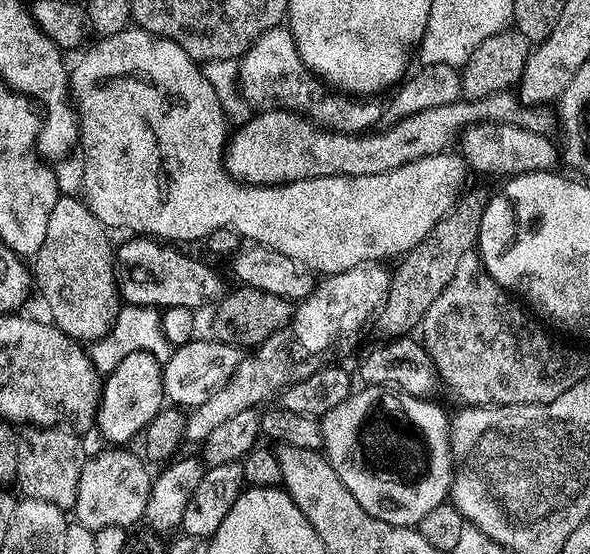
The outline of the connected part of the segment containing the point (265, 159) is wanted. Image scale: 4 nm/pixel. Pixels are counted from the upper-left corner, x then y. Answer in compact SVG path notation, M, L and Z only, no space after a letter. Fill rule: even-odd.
M501 91L495 95L489 95L483 99L466 99L459 101L452 105L440 105L440 109L424 109L420 113L412 113L408 117L404 117L399 123L389 124L385 129L387 131L375 130L373 133L361 134L346 134L342 131L330 130L329 127L319 125L315 120L307 117L305 114L296 111L280 111L277 109L266 109L261 113L255 114L248 122L241 124L237 128L238 131L229 136L228 144L226 147L226 154L224 156L224 166L229 175L233 175L235 179L243 183L252 183L259 186L273 186L276 183L291 183L297 179L311 179L312 177L328 177L329 175L375 175L376 173L384 173L396 169L405 163L412 163L420 157L428 157L429 155L440 155L447 150L446 147L450 143L450 138L457 136L459 133L466 130L472 123L481 123L483 121L510 121L515 118L514 116L514 103L516 99L510 91Z

